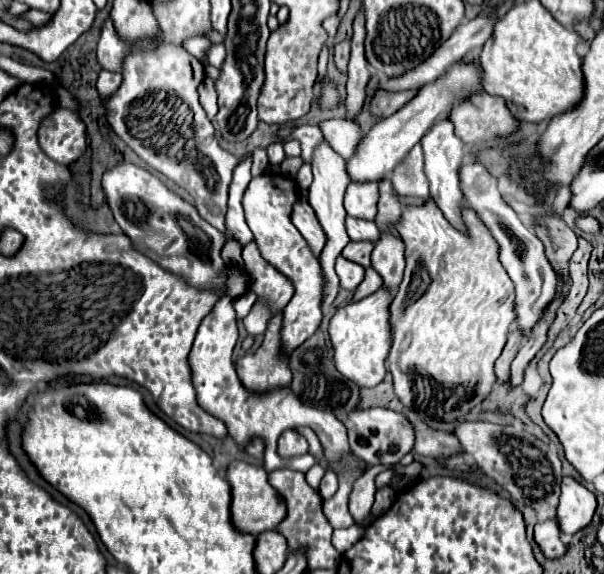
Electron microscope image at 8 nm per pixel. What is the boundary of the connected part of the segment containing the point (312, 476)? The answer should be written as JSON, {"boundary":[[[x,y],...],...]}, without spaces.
{"boundary":[[[315,464],[315,466],[305,474],[305,480],[307,480],[307,484],[309,484],[311,488],[317,488],[319,482],[321,482],[321,478],[323,478],[323,474],[325,474],[325,470],[323,470],[319,464]]]}

